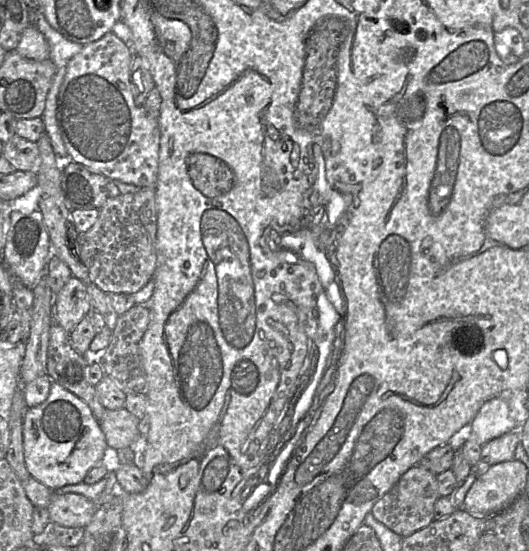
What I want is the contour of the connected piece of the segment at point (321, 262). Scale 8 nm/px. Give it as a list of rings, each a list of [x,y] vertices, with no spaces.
[[[296,230],[289,233],[282,239],[283,247],[297,251],[304,259],[311,262],[325,288],[333,285],[333,266],[326,256],[319,251],[312,234],[308,230]]]

